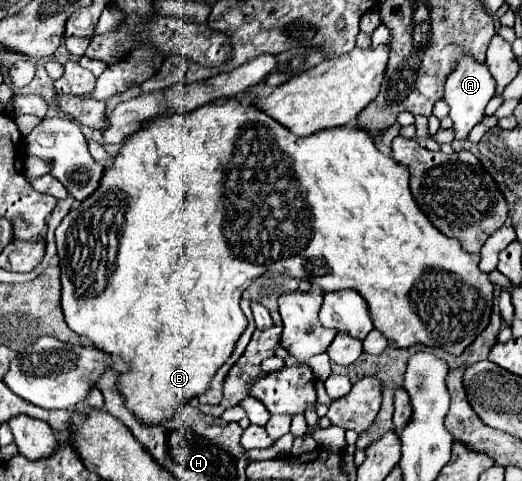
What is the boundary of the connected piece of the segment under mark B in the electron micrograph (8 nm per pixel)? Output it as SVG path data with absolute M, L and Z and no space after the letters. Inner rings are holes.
M230 99L222 105L202 105L190 115L176 113L172 117L160 117L160 121L152 121L152 125L140 129L136 137L128 137L120 153L114 157L114 165L104 171L100 189L96 189L88 201L82 201L76 211L72 209L56 229L56 247L62 271L60 307L66 325L74 333L88 337L94 349L120 357L130 365L130 371L118 377L116 387L124 397L124 405L138 421L144 421L146 425L162 425L164 421L174 419L184 403L208 391L212 377L228 361L236 341L248 325L246 315L240 309L242 291L252 285L256 277L270 269L292 275L296 279L306 279L318 285L324 293L356 289L372 309L374 327L400 349L424 345L440 347L450 355L462 355L464 349L488 327L494 301L494 283L488 279L488 273L480 271L480 257L466 253L458 239L446 237L428 221L428 217L412 199L408 187L408 169L382 155L368 133L354 127L340 127L324 129L312 137L296 137L288 129L280 127L278 121L272 121L272 117L260 113L260 109L254 105L242 105L236 99Z

